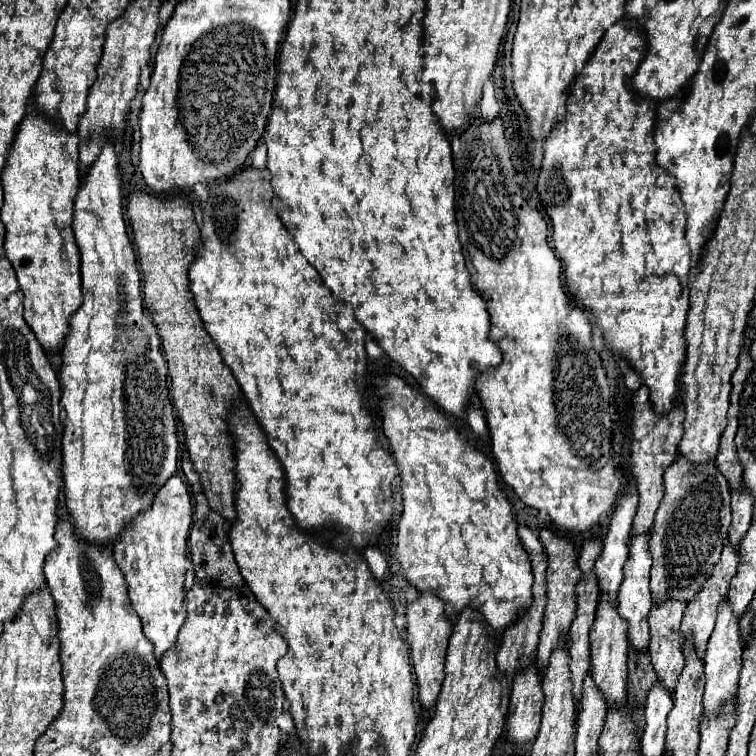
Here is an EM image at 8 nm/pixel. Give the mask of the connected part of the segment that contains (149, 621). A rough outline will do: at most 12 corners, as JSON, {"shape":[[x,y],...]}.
{"shape":[[170,477],[114,559],[156,659],[184,623],[192,497]]}

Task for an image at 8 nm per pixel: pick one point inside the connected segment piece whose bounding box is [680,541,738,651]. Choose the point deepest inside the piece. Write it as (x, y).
(700, 615)

